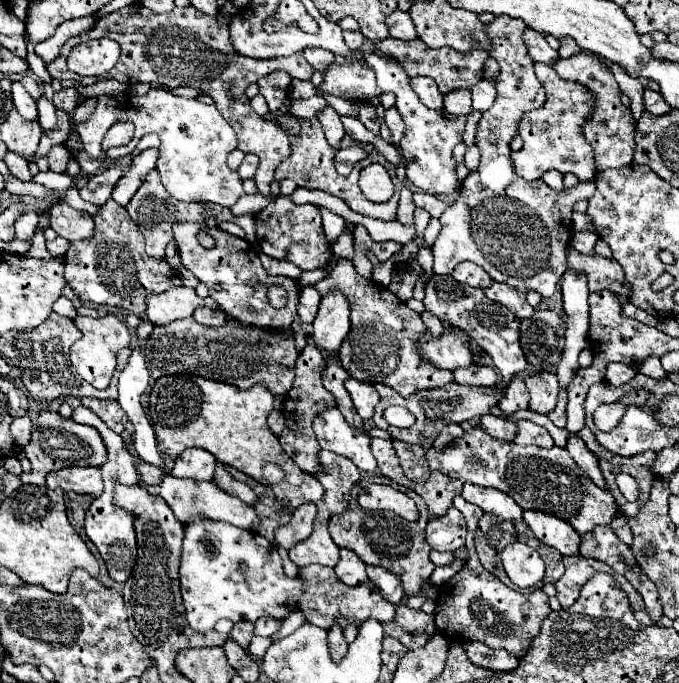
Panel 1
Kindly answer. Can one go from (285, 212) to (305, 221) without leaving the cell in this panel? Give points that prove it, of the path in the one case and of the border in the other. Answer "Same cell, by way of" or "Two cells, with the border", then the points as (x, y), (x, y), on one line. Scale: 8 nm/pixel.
Same cell, by way of (294, 221)

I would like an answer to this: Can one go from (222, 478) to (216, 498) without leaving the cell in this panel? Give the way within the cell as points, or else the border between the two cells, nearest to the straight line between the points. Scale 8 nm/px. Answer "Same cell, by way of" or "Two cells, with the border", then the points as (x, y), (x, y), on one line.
Two cells, with the border (217, 486), (222, 488), (222, 491), (238, 497), (238, 499), (255, 507)

